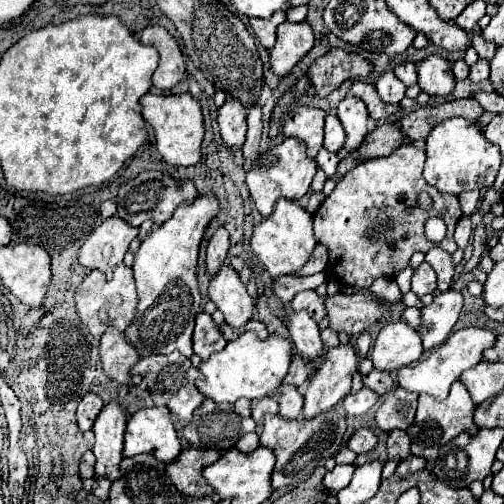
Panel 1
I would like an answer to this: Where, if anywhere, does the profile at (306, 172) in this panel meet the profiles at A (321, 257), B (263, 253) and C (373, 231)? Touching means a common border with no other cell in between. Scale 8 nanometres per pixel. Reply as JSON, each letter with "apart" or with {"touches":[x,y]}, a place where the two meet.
{"A":"apart","B":{"touches":[276,203]},"C":"apart"}

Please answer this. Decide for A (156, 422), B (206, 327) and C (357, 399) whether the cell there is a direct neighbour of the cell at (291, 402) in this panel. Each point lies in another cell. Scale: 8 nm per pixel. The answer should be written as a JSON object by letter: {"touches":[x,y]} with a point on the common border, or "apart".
{"A":"apart","B":"apart","C":"apart"}

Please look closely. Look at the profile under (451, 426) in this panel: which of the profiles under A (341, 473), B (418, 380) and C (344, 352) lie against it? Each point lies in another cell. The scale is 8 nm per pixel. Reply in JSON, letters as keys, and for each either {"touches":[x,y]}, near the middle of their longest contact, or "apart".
{"A":"apart","B":{"touches":[437,398]},"C":"apart"}

